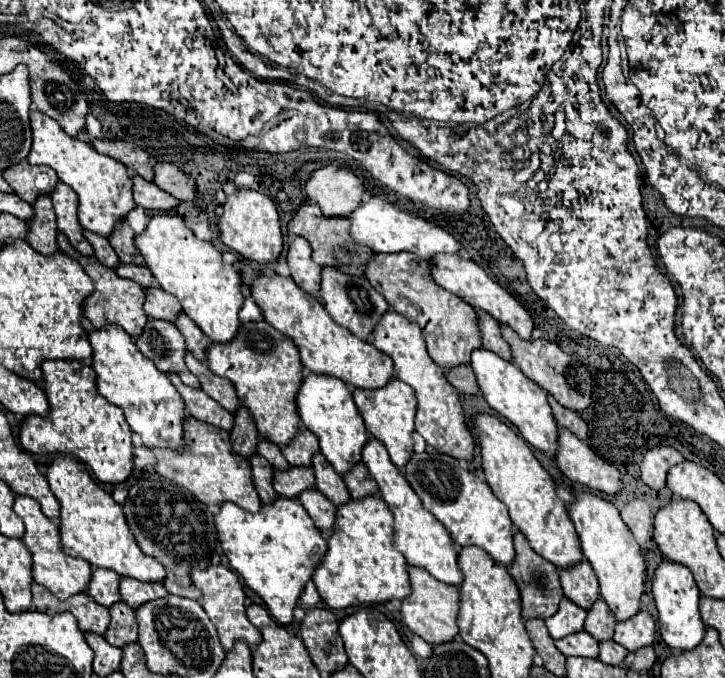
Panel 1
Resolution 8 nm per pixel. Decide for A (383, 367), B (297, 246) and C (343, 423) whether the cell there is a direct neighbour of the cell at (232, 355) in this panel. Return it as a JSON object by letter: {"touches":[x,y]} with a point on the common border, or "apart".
{"A":{"touches":[289,339]},"B":"apart","C":{"touches":[295,396]}}

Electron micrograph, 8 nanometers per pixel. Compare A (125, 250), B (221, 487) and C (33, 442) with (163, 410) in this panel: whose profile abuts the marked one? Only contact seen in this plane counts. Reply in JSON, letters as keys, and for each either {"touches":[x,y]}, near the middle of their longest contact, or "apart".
{"A":"apart","B":{"touches":[172,447]},"C":{"touches":[107,399]}}

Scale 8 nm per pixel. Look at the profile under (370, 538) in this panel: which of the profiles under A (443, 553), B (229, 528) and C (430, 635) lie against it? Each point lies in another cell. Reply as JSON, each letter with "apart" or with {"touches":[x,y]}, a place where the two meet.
{"A":{"touches":[392,530]},"B":{"touches":[319,560]},"C":{"touches":[409,582]}}

